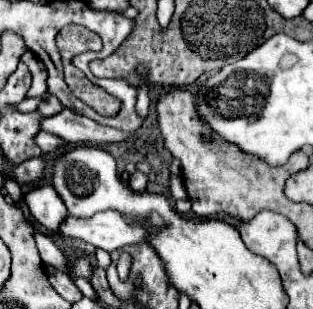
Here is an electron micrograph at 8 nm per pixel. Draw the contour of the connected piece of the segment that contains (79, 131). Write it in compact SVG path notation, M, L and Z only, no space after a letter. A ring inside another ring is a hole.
M64 108L60 114L44 118L42 128L46 132L52 132L60 138L64 138L70 144L92 144L92 146L102 146L102 144L118 144L130 138L128 132L96 124L94 120L74 114L72 110Z

